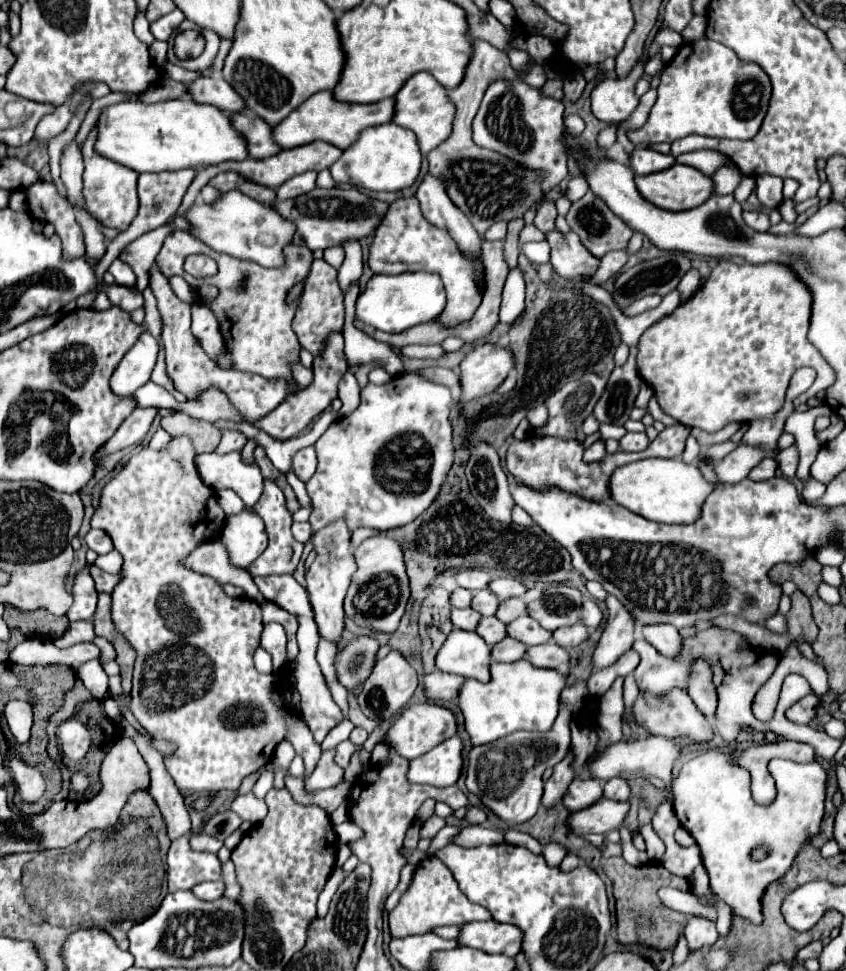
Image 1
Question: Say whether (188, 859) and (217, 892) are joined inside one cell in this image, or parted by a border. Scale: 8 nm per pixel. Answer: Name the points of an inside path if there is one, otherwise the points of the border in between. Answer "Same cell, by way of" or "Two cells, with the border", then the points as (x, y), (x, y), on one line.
Two cells, with the border (192, 889), (193, 886), (196, 886), (197, 884), (202, 884), (206, 881), (215, 881), (222, 879)

